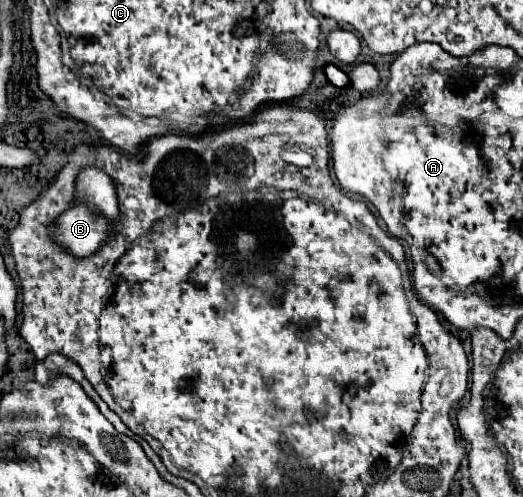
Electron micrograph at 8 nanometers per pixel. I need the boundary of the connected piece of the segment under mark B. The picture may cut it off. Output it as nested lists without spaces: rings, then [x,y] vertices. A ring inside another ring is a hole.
[[[86,166],[80,174],[78,174],[78,182],[76,182],[76,190],[78,190],[78,204],[74,208],[70,208],[66,214],[62,214],[56,224],[50,228],[54,234],[54,240],[68,248],[74,256],[84,258],[94,254],[102,242],[110,236],[110,224],[120,218],[120,210],[116,204],[116,188],[114,182],[110,180],[110,176],[94,166]]]

